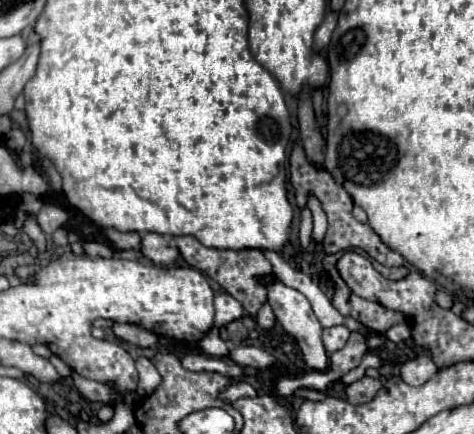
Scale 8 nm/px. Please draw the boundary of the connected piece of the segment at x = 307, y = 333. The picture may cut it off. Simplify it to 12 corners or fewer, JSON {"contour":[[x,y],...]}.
{"contour":[[277,277],[263,281],[277,323],[297,339],[307,367],[329,357],[307,297]]}

